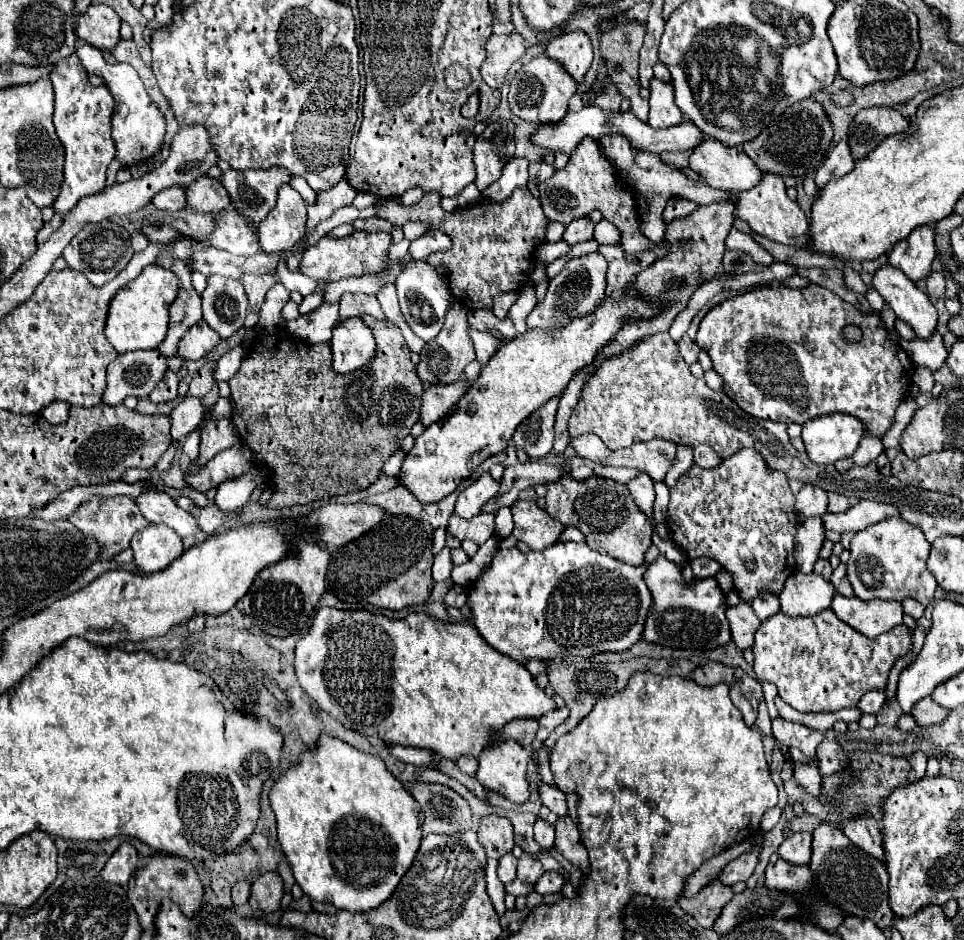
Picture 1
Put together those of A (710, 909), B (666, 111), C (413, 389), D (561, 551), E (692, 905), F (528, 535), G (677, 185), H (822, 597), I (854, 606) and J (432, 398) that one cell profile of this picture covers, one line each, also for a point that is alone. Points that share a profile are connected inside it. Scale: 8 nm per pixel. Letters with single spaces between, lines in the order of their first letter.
A E
B
C
D
F
G
H
I
J

